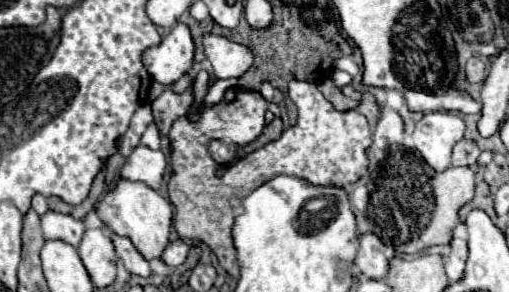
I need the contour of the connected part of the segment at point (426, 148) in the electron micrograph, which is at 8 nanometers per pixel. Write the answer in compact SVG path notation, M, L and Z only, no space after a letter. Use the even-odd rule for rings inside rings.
M450 113L424 115L412 133L416 149L434 171L446 171L450 167L452 147L462 137L464 121Z

